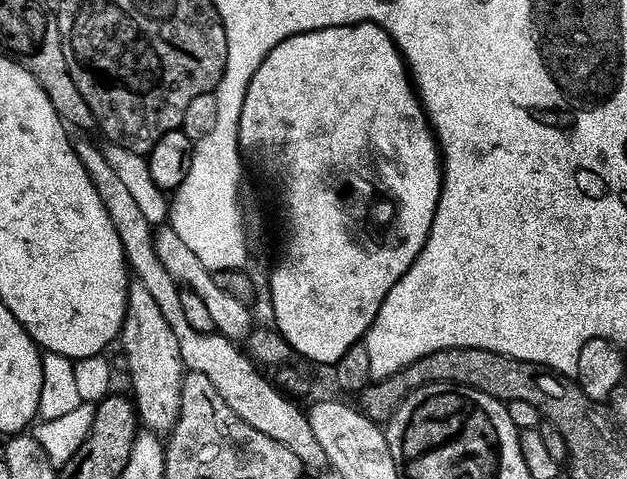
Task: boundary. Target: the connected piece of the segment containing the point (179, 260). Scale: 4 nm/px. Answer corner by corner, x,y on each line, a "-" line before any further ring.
169,223
159,225
154,231
155,238
155,254
158,260
165,266
166,272
181,287
194,290
198,298
205,302
209,309
210,318
213,319
217,331
234,342
240,342
247,339
252,332
254,324
252,324
251,309
242,302
237,302
230,294
223,293
219,289
218,284
214,282
211,269
203,265
201,261
191,252
190,246
182,241
178,236
178,232

